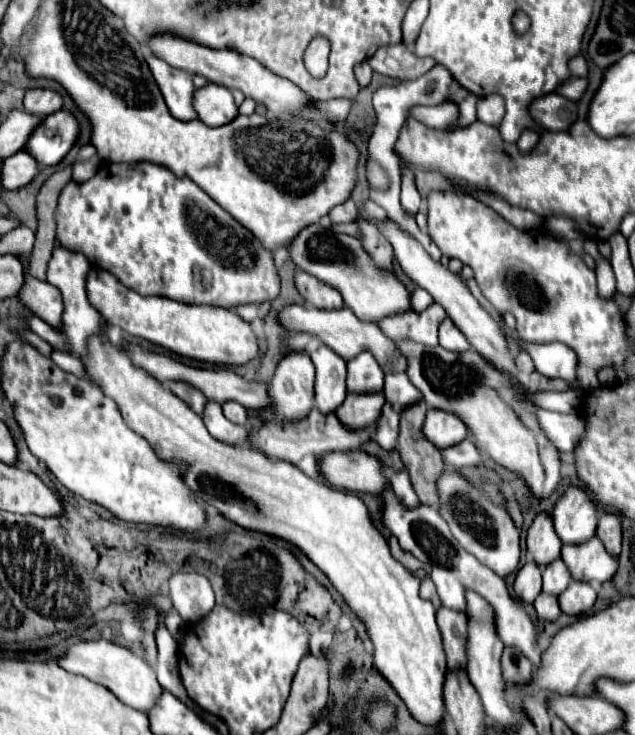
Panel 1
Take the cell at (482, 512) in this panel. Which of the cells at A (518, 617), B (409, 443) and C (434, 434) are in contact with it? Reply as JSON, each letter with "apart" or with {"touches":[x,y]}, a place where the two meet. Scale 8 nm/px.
{"A":{"touches":[465,549]},"B":{"touches":[437,489]},"C":"apart"}

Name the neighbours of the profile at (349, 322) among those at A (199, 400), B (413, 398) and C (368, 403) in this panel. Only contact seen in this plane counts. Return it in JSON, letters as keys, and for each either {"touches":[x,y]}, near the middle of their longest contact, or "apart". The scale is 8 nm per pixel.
{"A":"apart","B":{"touches":[395,372]},"C":"apart"}

